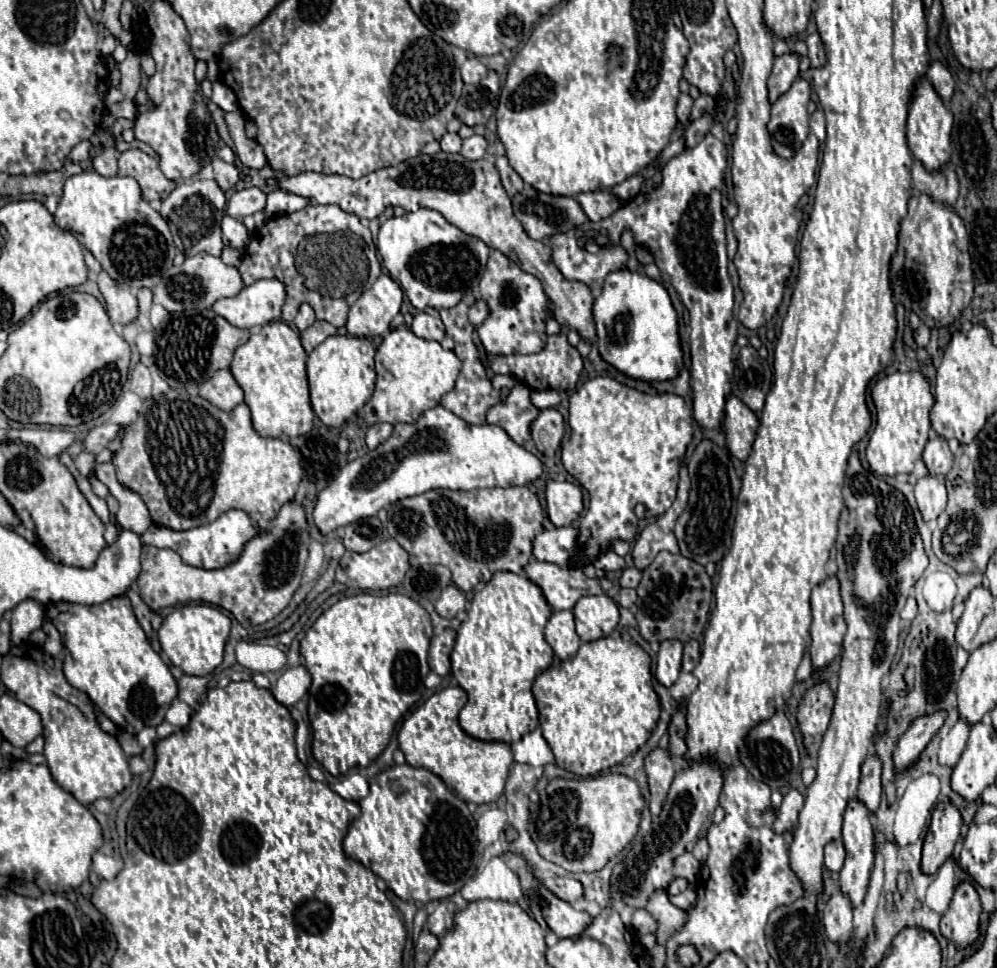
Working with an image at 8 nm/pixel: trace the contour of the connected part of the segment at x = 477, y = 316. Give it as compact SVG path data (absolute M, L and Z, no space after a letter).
M475 300L475 304L469 308L469 322L475 326L475 328L479 328L485 320L487 320L487 316L489 316L489 306L487 306L487 302L485 300Z

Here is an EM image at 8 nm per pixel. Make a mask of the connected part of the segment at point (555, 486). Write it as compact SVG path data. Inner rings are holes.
M547 482L547 516L555 526L573 526L583 510L581 490L573 482Z

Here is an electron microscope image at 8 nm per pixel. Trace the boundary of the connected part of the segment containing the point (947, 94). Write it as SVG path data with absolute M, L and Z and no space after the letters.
M933 60L927 68L927 74L925 78L933 84L933 88L937 90L937 94L941 96L941 100L945 104L949 104L951 100L951 94L953 94L953 78L951 78L951 72L947 70L947 66L943 66L939 60Z

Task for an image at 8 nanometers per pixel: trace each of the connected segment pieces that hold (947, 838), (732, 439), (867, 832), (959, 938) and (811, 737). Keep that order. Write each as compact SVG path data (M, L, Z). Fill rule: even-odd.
M939 802L931 816L931 826L923 844L921 868L925 874L933 874L953 854L959 838L963 818L953 802Z
M731 396L725 406L725 436L729 450L735 458L745 462L751 454L751 446L755 442L755 434L759 428L759 418L737 398Z
M859 798L849 800L849 804L845 808L843 844L847 850L847 858L845 858L843 868L839 870L839 884L841 884L841 890L851 898L851 904L861 906L867 886L869 886L871 868L873 868L873 824L871 824L871 812Z
M969 880L957 884L949 910L941 916L941 932L957 948L965 948L979 936L981 900Z
M817 684L815 688L811 688L799 704L797 722L803 732L803 744L809 756L817 756L819 752L823 734L831 720L831 710L833 710L833 692L829 690L827 684Z

